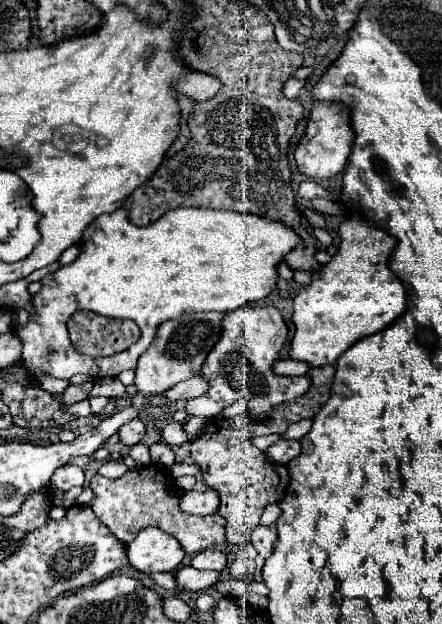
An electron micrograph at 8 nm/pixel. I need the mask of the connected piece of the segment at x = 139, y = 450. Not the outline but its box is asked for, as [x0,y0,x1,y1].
[130,444,150,466]

